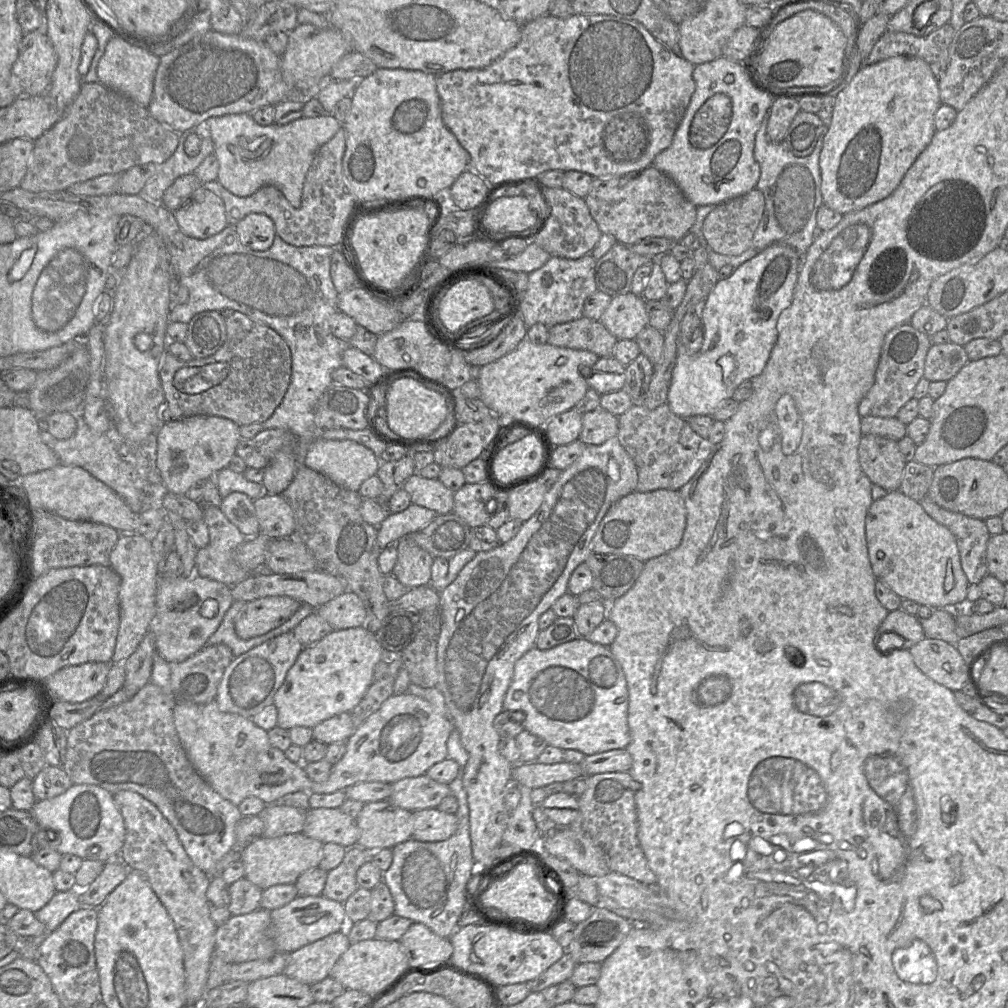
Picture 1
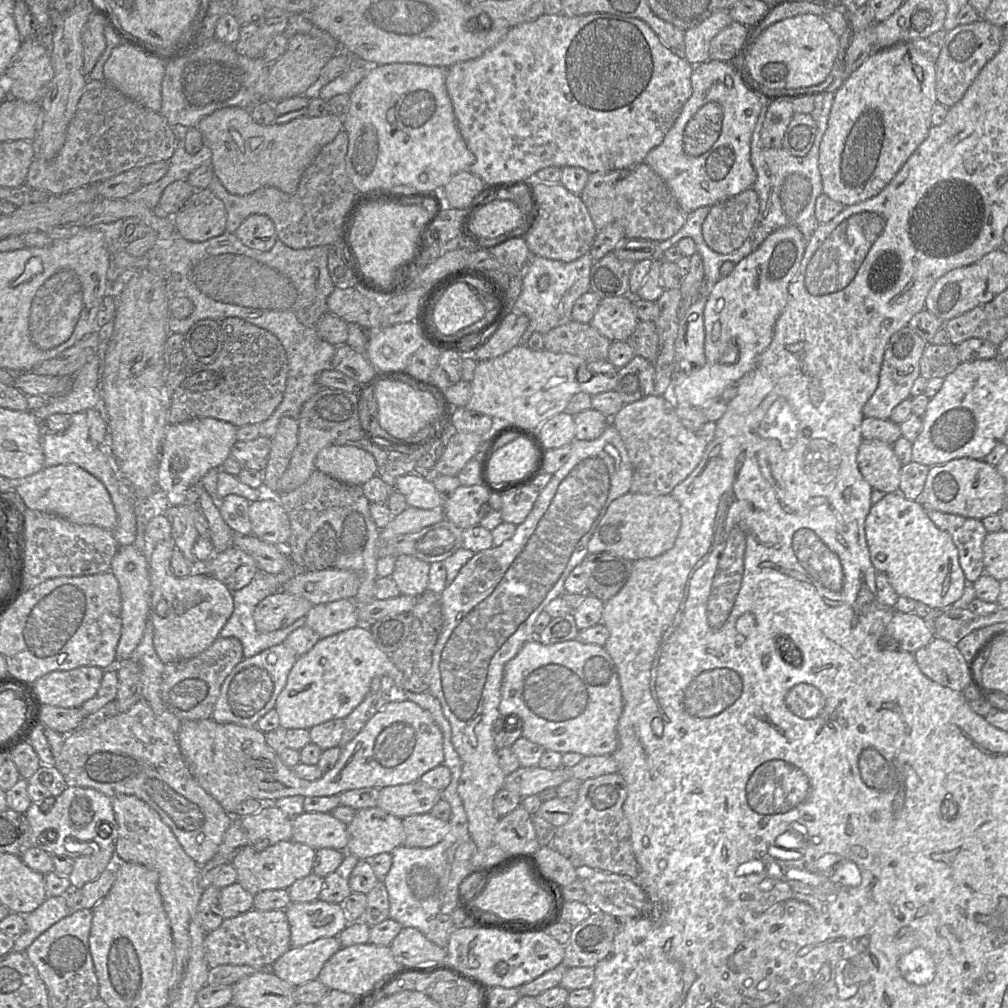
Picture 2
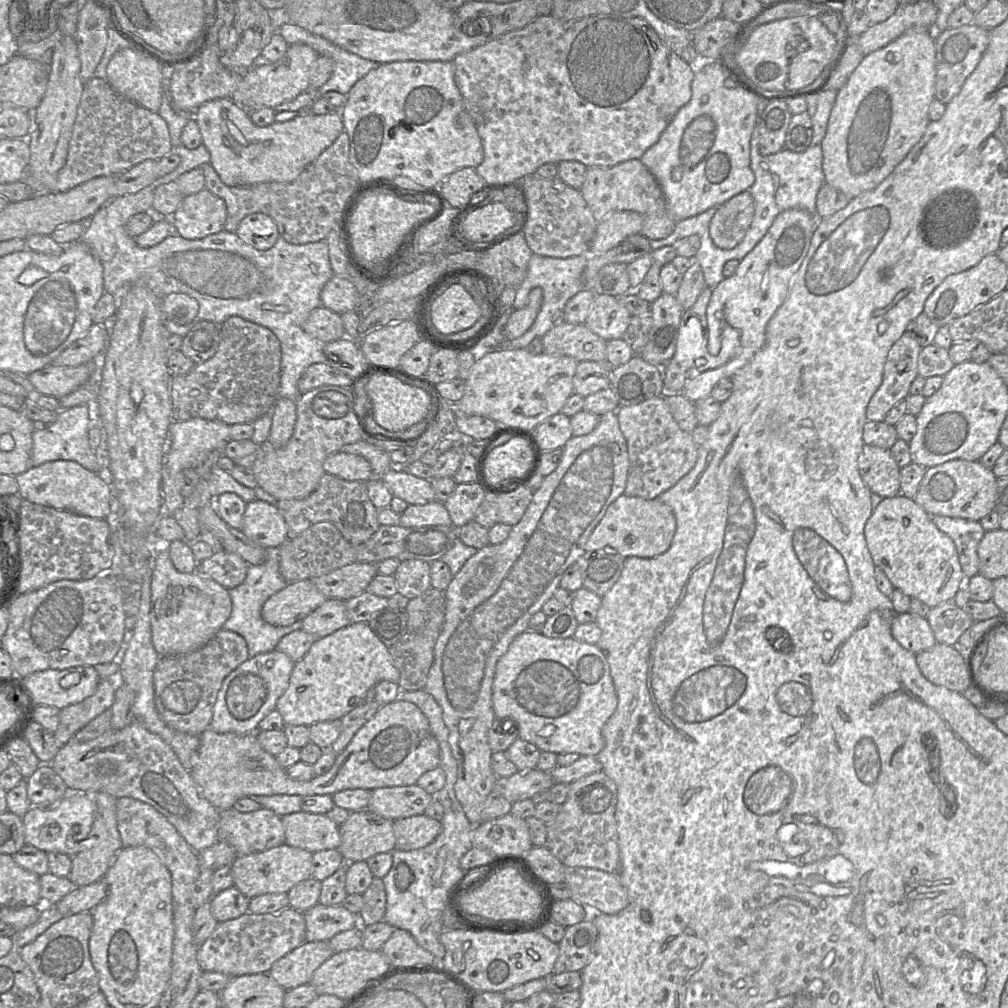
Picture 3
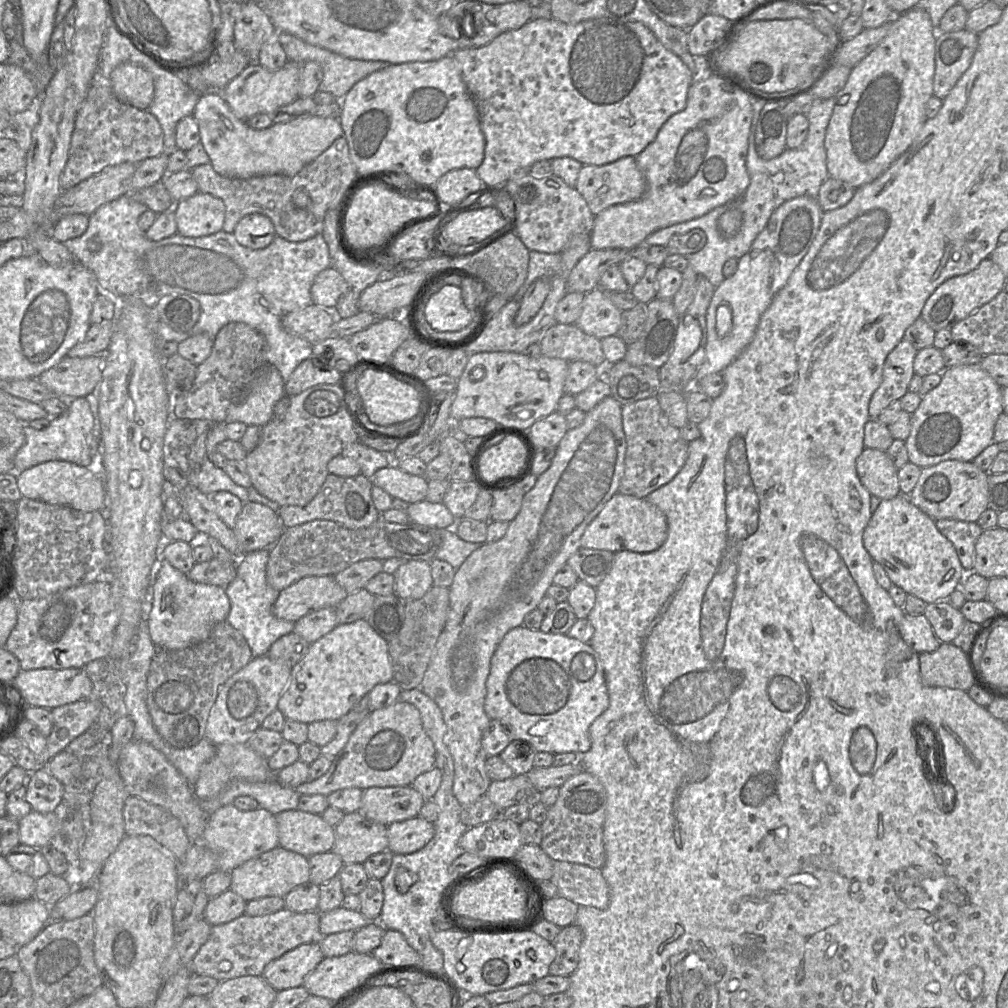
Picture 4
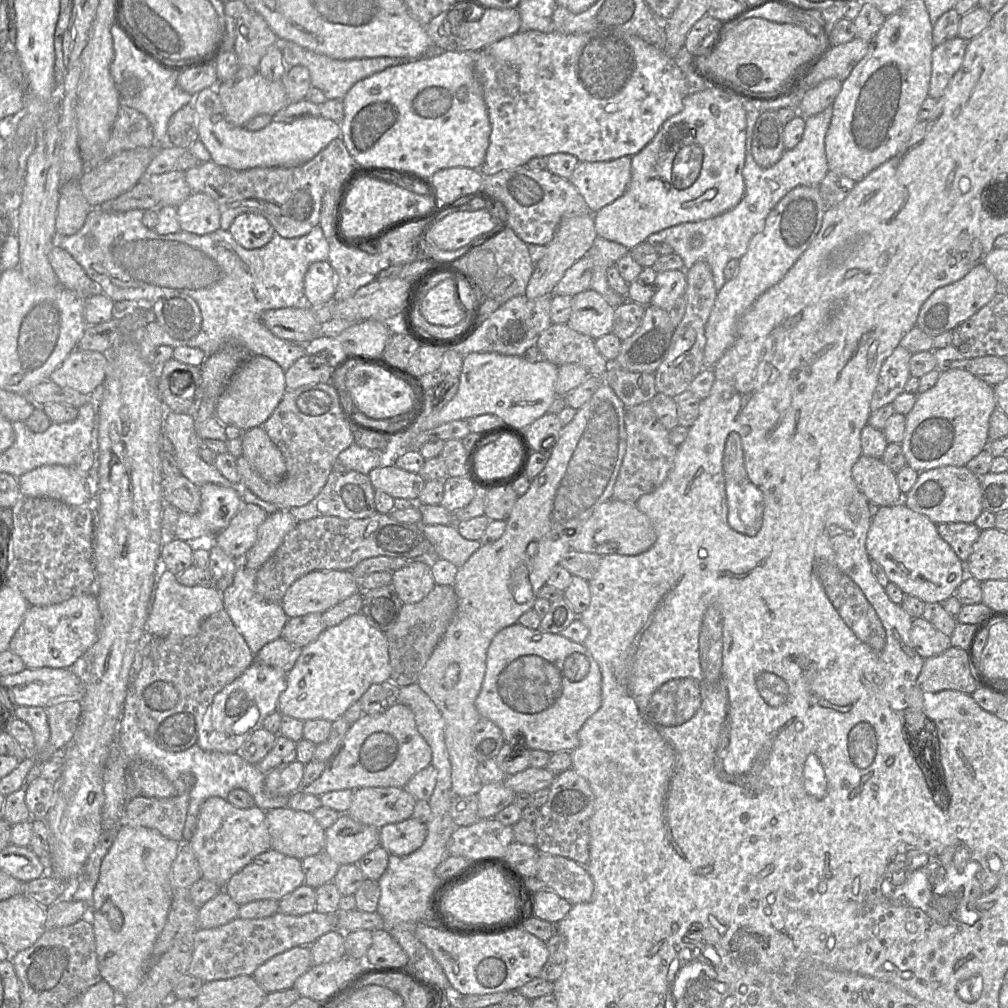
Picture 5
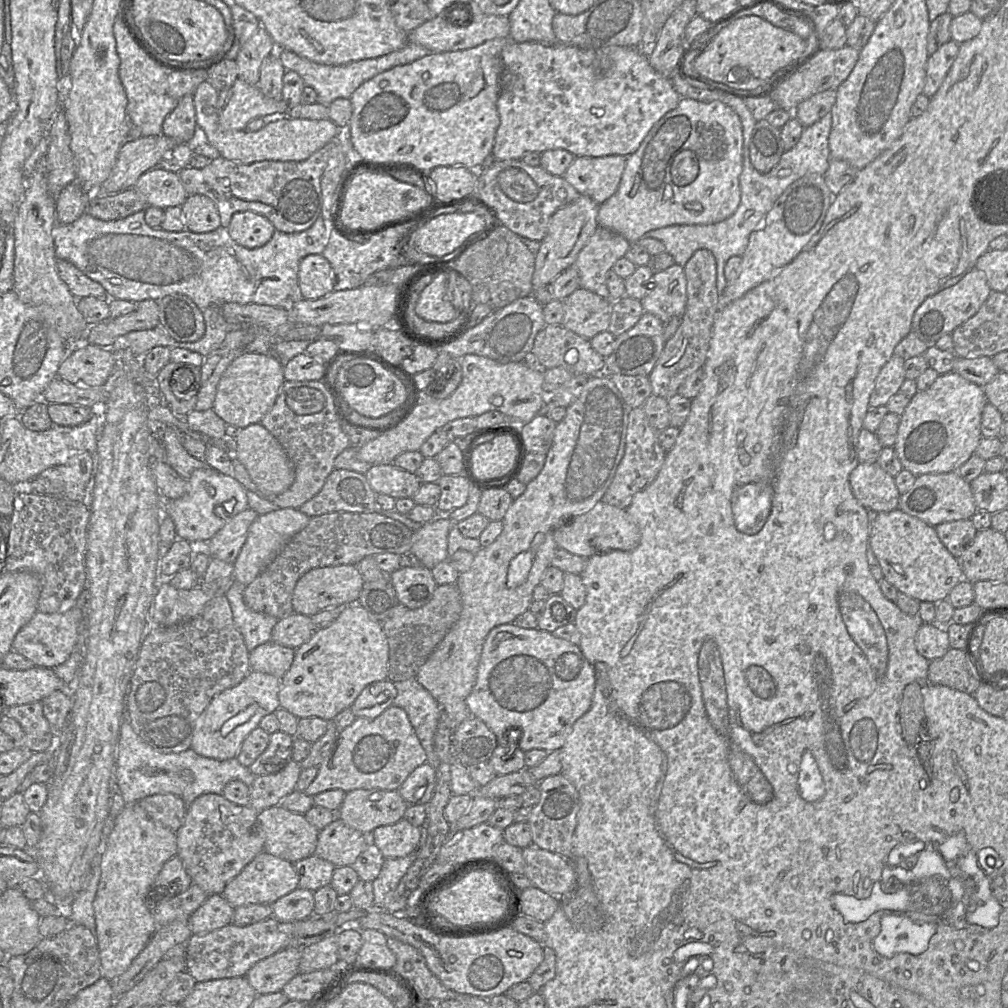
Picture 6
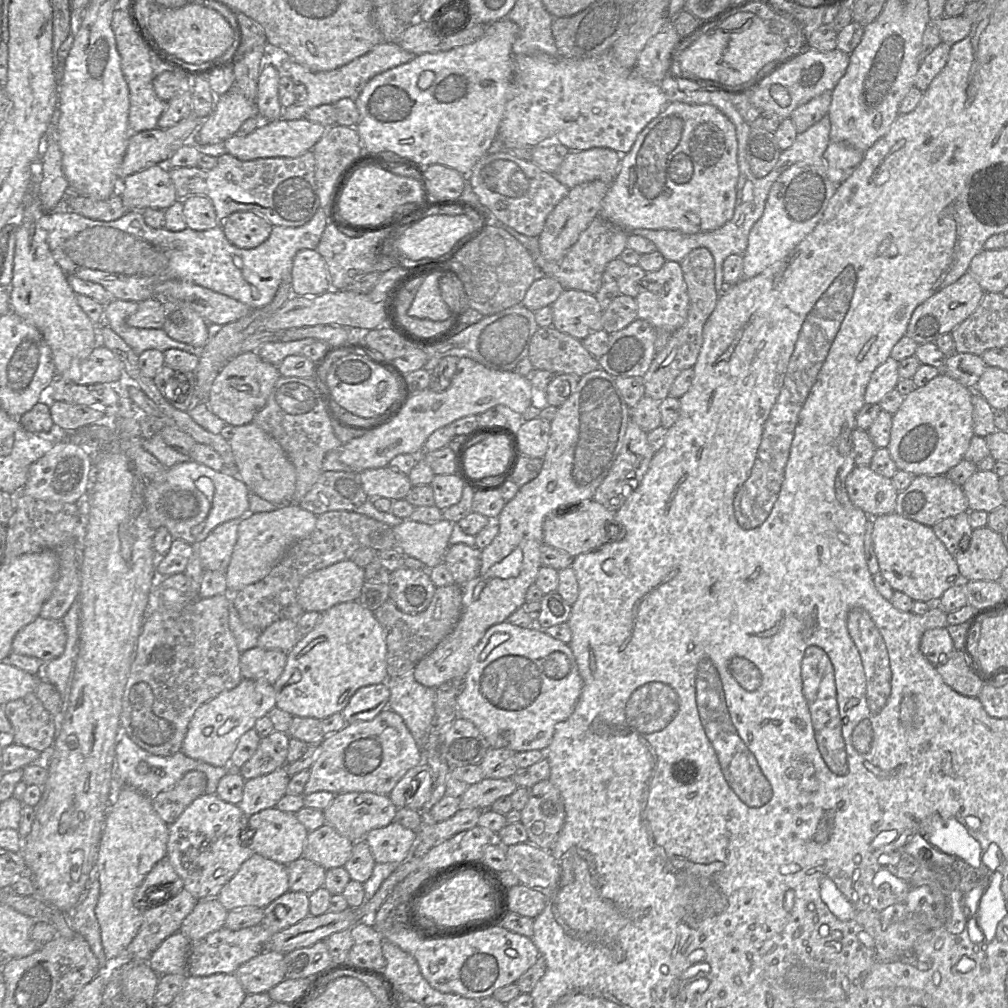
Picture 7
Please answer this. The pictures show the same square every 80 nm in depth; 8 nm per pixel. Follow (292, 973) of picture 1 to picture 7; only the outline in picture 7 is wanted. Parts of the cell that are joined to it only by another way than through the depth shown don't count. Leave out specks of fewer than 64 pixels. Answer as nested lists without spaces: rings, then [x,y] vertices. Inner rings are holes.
[[[263,951],[234,973],[247,994],[267,993],[286,979],[285,954]]]

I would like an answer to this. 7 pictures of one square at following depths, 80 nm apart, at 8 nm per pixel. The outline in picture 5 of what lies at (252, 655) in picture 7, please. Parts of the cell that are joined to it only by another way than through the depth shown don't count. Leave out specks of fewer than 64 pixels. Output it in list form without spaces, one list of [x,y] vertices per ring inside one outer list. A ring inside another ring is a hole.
[[[279,637],[263,646],[255,655],[255,661],[288,673],[301,655],[302,648]]]

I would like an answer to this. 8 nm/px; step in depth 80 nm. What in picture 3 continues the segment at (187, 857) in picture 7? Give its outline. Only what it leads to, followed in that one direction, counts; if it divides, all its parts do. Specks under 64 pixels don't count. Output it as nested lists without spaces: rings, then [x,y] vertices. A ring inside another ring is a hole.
[[[231,807],[220,811],[218,838],[227,841],[237,856],[245,856],[284,844],[285,831],[281,817],[272,810],[261,807],[253,812],[239,812]]]

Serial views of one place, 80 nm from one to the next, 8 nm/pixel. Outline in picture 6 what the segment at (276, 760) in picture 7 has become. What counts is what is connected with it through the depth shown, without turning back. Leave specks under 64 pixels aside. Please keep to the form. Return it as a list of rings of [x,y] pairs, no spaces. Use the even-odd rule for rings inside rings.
[[[281,732],[270,734],[265,751],[248,768],[255,776],[273,774],[292,760],[294,737]]]

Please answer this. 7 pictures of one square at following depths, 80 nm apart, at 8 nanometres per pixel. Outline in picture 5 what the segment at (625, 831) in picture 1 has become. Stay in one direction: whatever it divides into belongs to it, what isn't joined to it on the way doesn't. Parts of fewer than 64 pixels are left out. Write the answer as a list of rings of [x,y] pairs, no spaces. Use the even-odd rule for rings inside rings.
[[[572,767],[556,775],[549,787],[545,804],[539,808],[534,822],[536,849],[539,853],[548,853],[571,859],[581,865],[589,862],[589,821],[595,811],[595,795],[585,778]]]

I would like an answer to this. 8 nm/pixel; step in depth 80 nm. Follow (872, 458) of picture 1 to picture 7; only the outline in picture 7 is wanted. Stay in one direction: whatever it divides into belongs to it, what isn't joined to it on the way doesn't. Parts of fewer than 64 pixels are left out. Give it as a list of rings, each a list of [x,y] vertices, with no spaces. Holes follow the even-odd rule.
[[[869,465],[855,466],[846,478],[851,502],[869,517],[896,512],[898,491],[891,478],[878,474]]]

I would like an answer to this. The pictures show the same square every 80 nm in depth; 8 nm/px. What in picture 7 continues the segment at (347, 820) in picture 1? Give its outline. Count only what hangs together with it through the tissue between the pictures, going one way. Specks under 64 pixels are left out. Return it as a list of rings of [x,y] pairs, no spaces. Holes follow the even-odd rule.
[[[275,807],[264,809],[256,814],[249,816],[248,826],[242,831],[241,836],[245,834],[243,844],[253,850],[253,853],[260,854],[265,858],[271,859],[277,863],[288,865],[291,862],[303,857],[304,845],[309,831],[299,822],[295,813],[281,811]]]

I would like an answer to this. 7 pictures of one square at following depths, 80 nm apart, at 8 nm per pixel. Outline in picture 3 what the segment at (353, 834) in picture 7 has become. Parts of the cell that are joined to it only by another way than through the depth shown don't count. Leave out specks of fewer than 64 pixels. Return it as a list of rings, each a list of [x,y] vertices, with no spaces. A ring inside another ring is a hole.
[[[416,784],[384,787],[371,791],[367,809],[395,821],[424,814],[433,799],[434,796]]]

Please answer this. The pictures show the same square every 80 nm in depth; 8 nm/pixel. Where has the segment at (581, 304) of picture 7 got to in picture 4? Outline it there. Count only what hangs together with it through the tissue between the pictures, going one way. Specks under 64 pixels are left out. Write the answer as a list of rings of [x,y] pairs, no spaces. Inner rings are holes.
[[[596,287],[585,294],[581,314],[575,324],[601,340],[617,334],[621,319],[622,311],[611,302],[603,289]]]

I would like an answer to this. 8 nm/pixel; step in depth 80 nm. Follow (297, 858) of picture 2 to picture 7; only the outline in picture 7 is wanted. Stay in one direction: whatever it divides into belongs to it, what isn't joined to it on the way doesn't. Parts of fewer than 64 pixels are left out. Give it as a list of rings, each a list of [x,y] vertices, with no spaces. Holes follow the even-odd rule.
[[[254,853],[241,865],[230,881],[222,887],[217,899],[227,911],[252,906],[264,909],[274,900],[290,891],[286,866]]]

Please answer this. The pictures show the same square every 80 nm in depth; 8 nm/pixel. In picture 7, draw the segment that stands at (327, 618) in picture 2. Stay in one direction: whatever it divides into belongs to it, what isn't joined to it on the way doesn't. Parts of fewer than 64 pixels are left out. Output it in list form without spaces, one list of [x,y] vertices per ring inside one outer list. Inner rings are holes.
[[[279,620],[261,632],[257,647],[289,652],[303,636],[297,620]]]

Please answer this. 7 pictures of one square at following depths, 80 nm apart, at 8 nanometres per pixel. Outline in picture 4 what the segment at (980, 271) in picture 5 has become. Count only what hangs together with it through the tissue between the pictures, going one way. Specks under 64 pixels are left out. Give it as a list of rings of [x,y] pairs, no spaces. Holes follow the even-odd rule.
[[[989,257],[985,258],[969,273],[951,277],[939,285],[925,302],[921,317],[936,332],[950,329],[1004,290],[1006,280],[1000,267]]]

